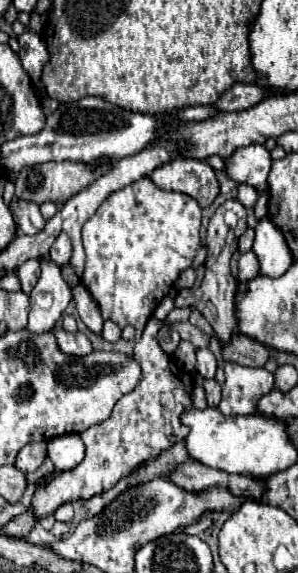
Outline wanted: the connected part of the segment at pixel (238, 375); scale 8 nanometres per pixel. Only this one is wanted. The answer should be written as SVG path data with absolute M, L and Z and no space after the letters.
M235 363L225 365L225 383L219 411L227 413L257 413L259 397L273 389L273 373L263 367L241 367Z

